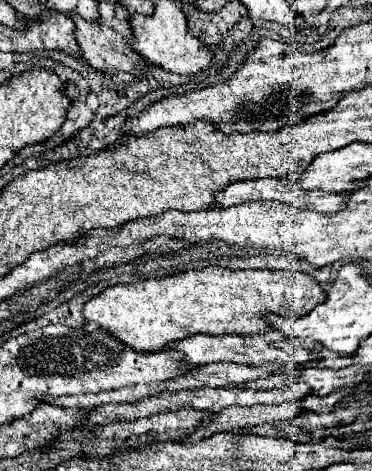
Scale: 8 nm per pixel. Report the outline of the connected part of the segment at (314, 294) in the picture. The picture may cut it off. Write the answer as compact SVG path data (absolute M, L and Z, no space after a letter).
M206 267L202 271L186 271L164 279L108 287L84 303L82 317L98 323L100 329L112 333L112 337L124 341L130 349L156 351L170 341L194 333L266 333L268 329L260 329L262 313L270 311L282 317L302 317L322 301L322 287L302 271L232 271L224 267Z

